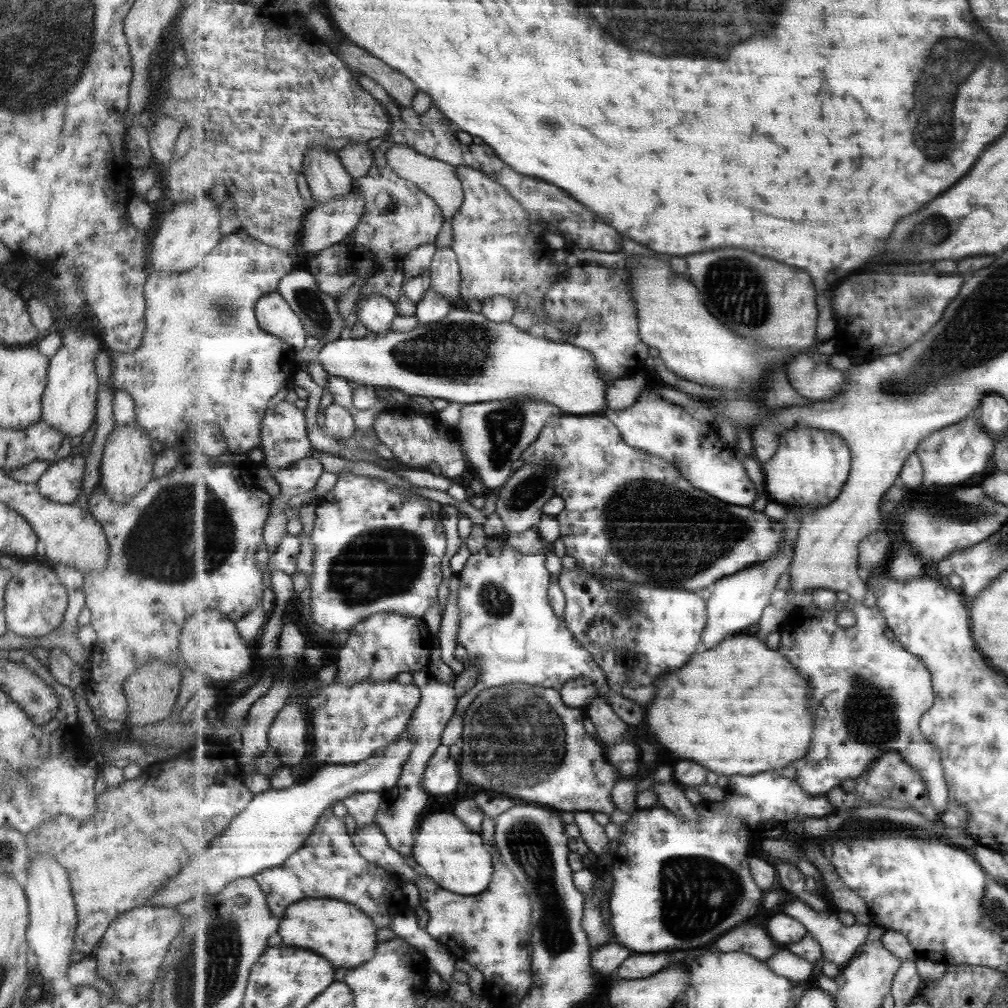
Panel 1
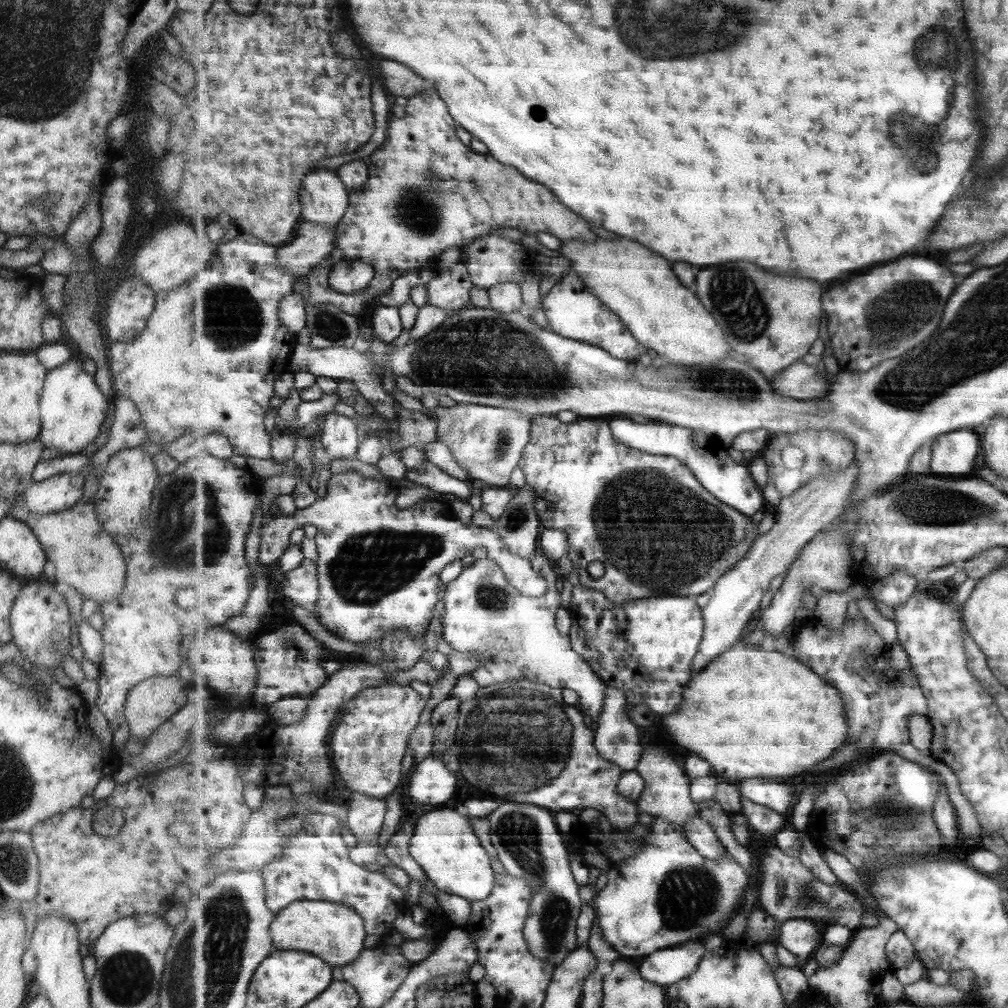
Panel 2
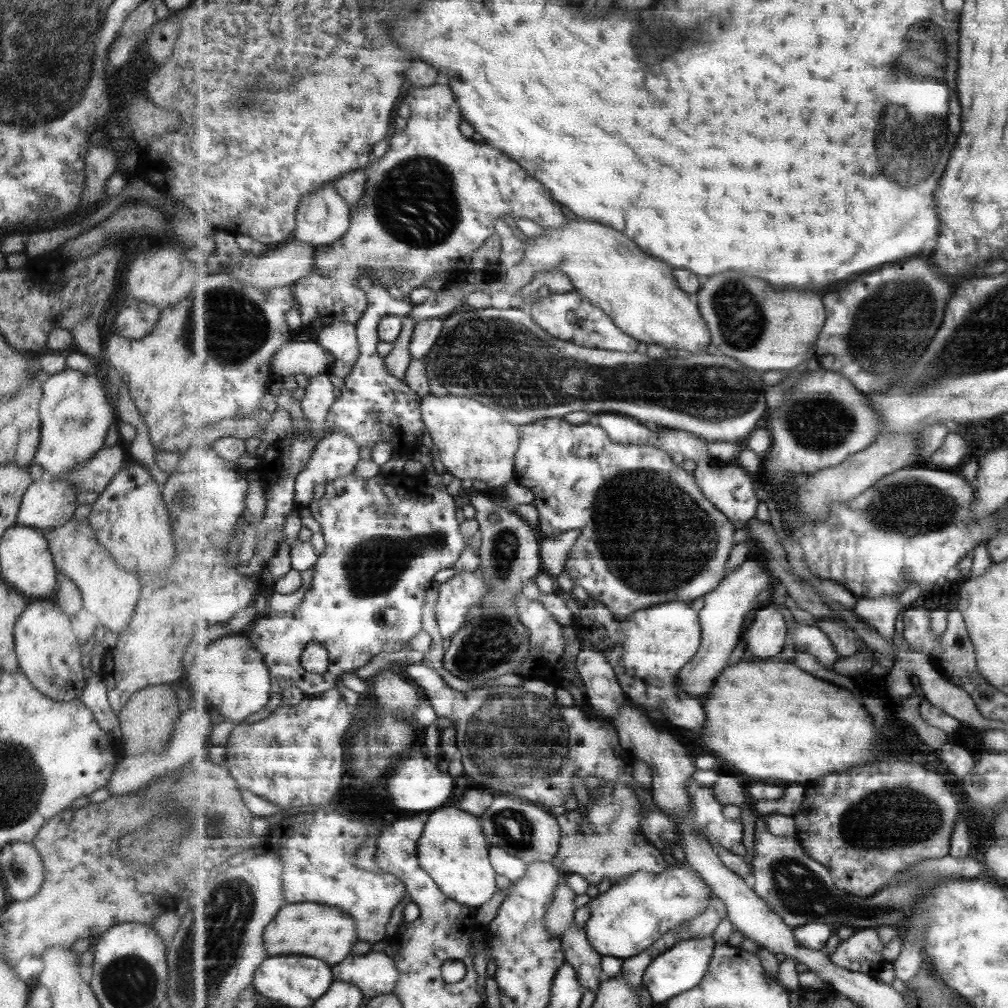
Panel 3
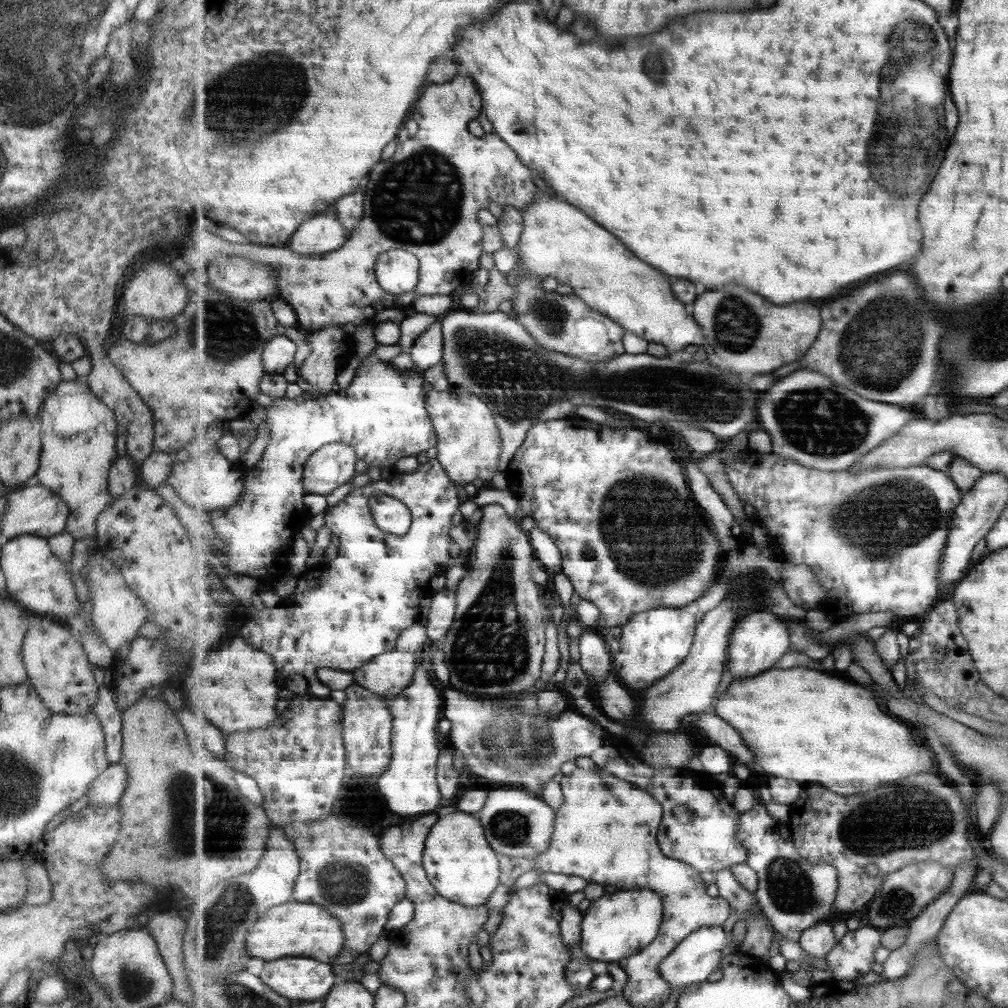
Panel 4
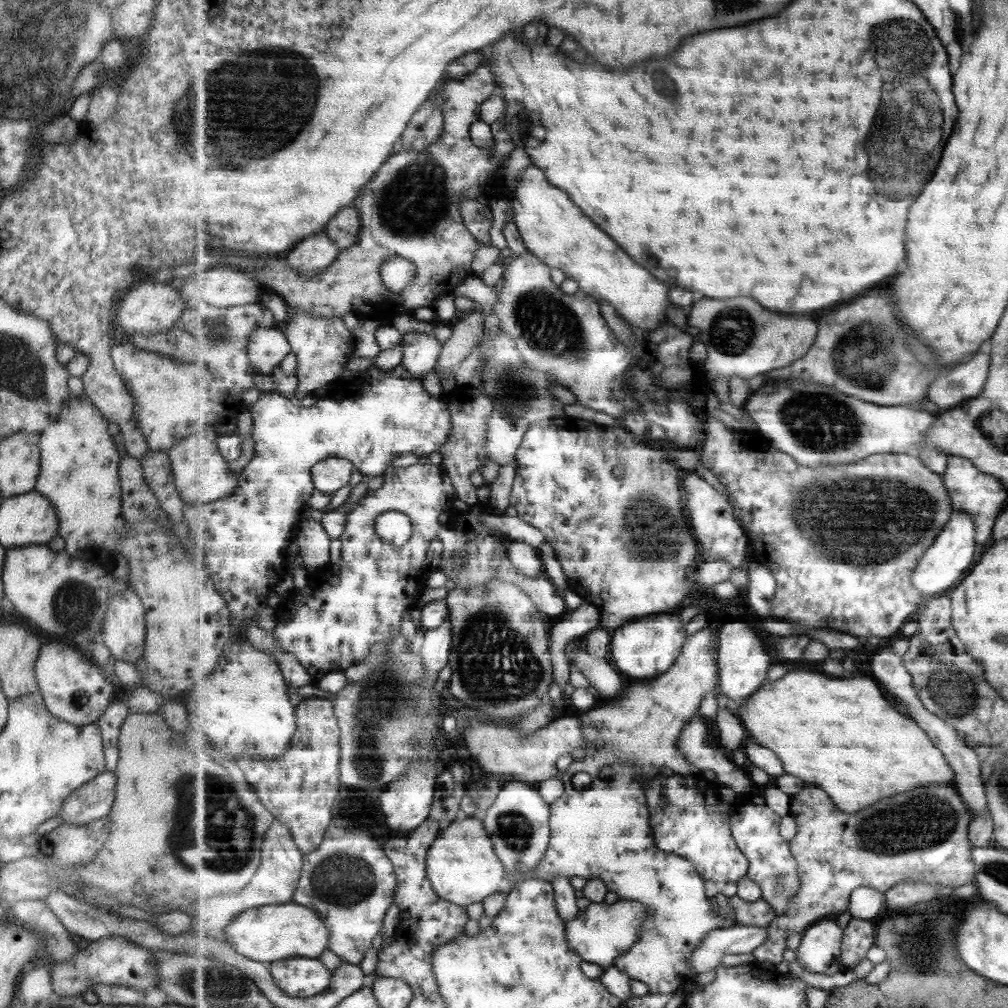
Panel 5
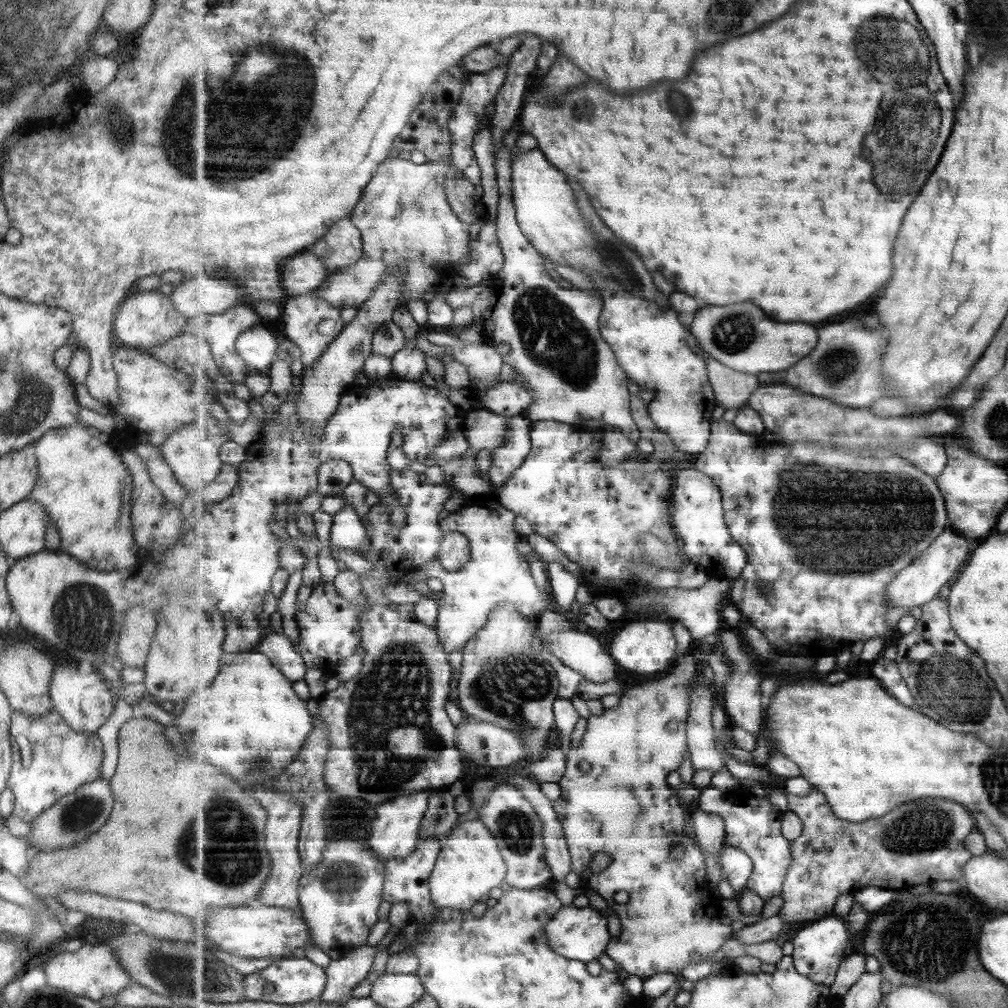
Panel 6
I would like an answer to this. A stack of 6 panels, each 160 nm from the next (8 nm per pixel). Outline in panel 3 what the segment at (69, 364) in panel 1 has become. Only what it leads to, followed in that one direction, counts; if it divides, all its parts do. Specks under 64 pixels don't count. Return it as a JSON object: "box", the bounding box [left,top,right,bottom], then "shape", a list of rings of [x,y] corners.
{"box":[32,366,118,480],"shape":[[[66,366],[55,374],[44,376],[41,379],[40,387],[42,395],[37,405],[40,435],[32,461],[42,467],[44,476],[55,480],[63,480],[63,475],[69,474],[73,467],[91,458],[93,454],[103,447],[107,428],[111,423],[118,422],[118,420],[117,416],[115,416],[114,408],[111,406],[109,398],[102,387],[102,380],[97,379],[95,374],[83,374]]]}

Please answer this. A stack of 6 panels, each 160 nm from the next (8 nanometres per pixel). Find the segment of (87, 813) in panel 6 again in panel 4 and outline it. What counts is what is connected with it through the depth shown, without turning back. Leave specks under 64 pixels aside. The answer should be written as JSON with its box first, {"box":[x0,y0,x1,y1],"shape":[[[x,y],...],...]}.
{"box":[87,763,127,805],"shape":[[[110,763],[87,789],[89,805],[117,805],[127,784],[127,769],[121,763]]]}

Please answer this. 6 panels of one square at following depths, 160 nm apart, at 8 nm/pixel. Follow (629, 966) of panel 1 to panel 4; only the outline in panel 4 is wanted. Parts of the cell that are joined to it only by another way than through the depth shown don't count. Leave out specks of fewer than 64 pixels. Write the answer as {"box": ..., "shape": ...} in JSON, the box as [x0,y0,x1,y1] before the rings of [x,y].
{"box":[661,927,734,993],"shape":[[[705,927],[691,933],[675,950],[661,962],[661,979],[671,985],[672,993],[681,989],[705,984],[708,976],[711,976],[716,969],[722,968],[726,958],[723,956],[723,948],[734,942],[734,934],[725,932],[722,927]]]}

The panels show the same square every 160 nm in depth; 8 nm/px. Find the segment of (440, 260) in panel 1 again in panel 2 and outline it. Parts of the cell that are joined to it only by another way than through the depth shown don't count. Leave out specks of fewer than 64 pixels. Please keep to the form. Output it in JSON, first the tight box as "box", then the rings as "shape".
{"box":[427,265,475,313],"shape":[[[455,265],[436,269],[437,276],[427,284],[430,302],[433,306],[450,313],[471,307],[471,291],[475,288],[467,265]]]}

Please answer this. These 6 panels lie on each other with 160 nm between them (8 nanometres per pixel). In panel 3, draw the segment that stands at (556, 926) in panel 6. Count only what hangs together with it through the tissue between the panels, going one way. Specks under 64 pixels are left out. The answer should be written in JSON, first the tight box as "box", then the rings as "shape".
{"box":[586,864,714,960],"shape":[[[671,864],[662,873],[653,874],[653,871],[638,870],[626,879],[613,884],[611,890],[599,893],[587,903],[592,910],[590,921],[586,924],[586,931],[591,944],[602,956],[615,956],[623,960],[639,956],[648,950],[654,942],[662,940],[667,933],[680,928],[688,920],[694,920],[709,908],[714,890],[695,869],[687,870],[683,864]]]}

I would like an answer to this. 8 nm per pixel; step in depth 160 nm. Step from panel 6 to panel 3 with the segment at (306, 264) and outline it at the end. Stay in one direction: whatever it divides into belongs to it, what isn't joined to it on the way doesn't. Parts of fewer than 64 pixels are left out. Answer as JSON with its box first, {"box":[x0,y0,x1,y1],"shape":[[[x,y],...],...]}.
{"box":[293,182,352,246],"shape":[[[326,182],[311,194],[305,194],[298,208],[298,225],[293,239],[313,246],[330,245],[348,233],[352,210],[346,198],[336,187],[336,182]]]}

